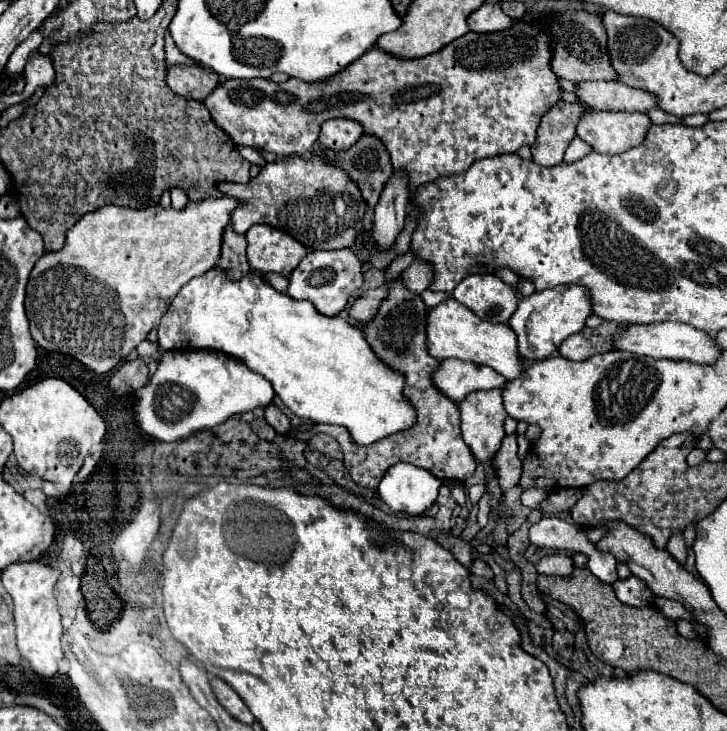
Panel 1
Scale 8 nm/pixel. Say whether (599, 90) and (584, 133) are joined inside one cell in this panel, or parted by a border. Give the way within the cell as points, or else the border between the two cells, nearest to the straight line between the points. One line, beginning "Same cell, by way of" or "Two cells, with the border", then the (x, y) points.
Two cells, with the border (589, 109), (607, 112), (638, 112), (648, 114)

